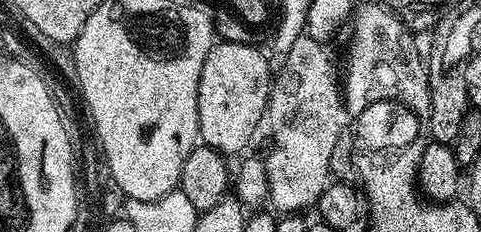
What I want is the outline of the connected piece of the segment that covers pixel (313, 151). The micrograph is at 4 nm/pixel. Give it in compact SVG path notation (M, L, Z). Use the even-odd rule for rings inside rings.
M301 34L286 57L287 73L278 73L272 82L265 117L275 148L264 162L270 206L283 215L295 215L318 204L321 193L331 182L333 148L346 128L345 116L341 114L345 106L343 95L325 49L322 42Z

